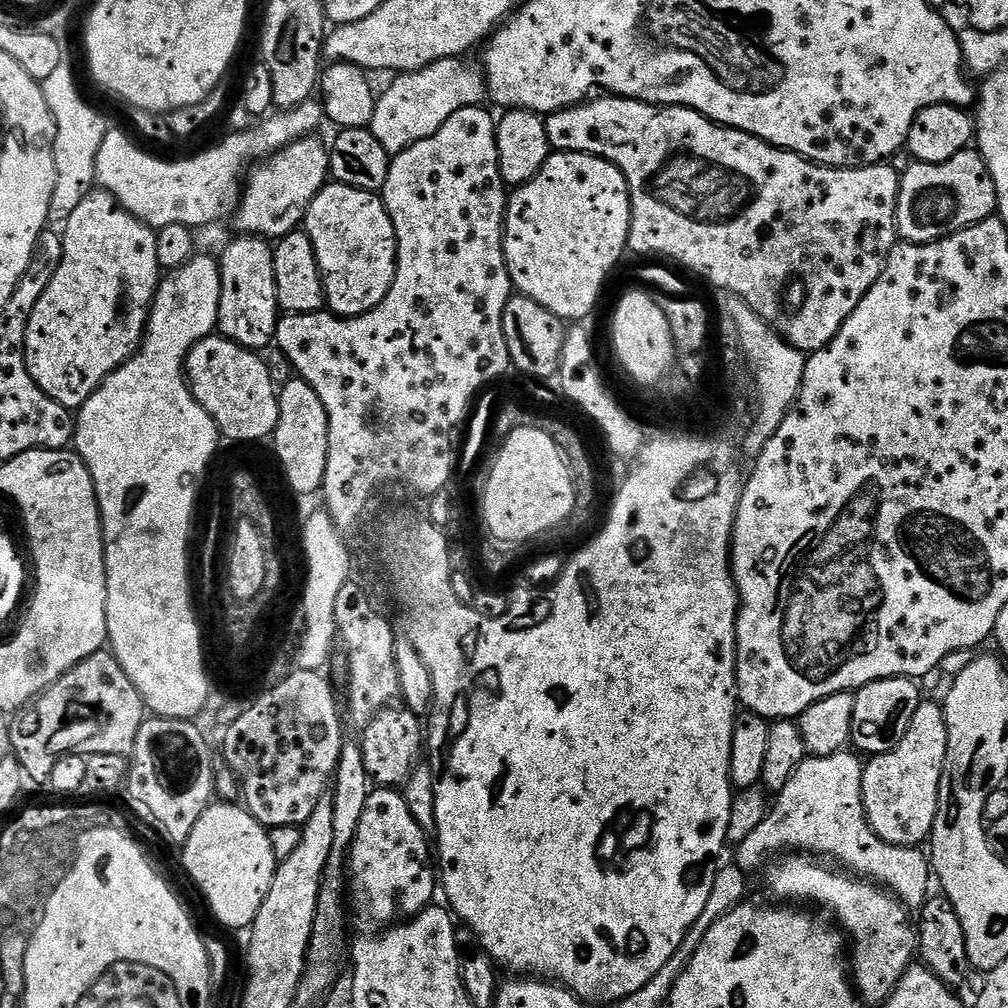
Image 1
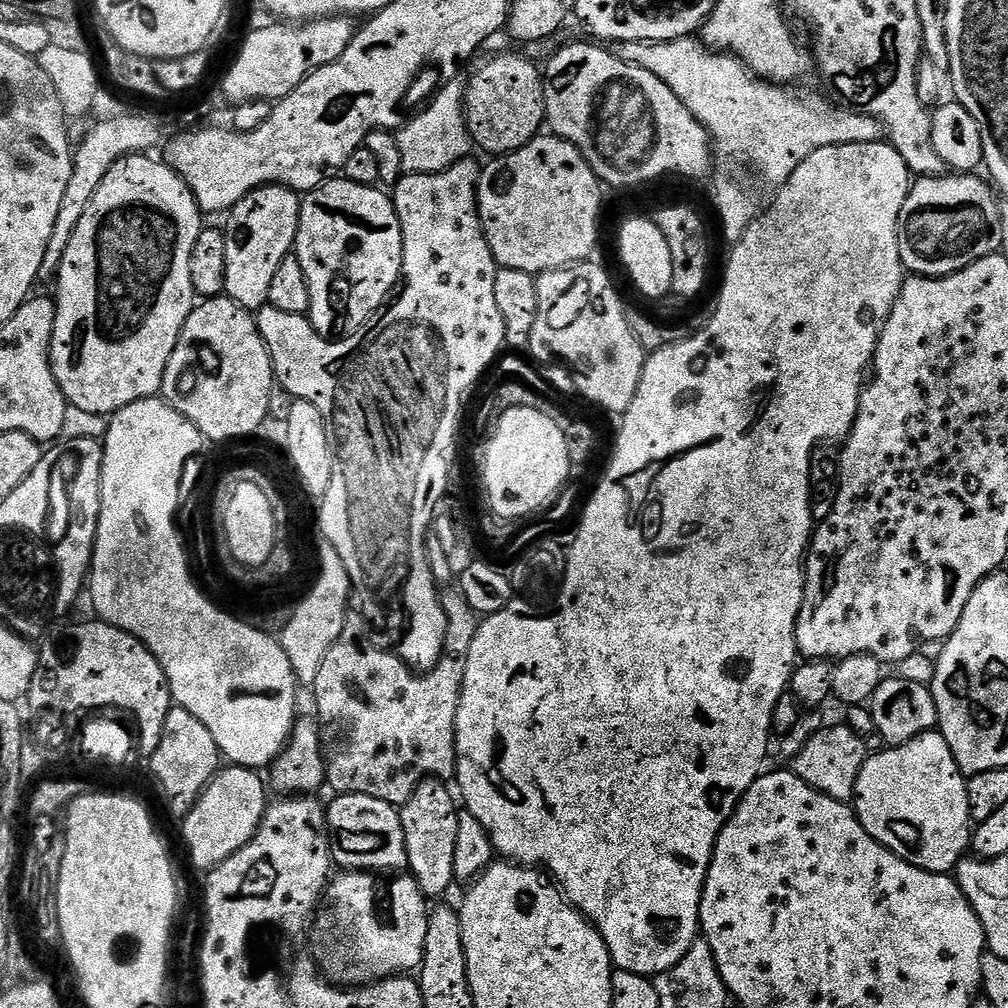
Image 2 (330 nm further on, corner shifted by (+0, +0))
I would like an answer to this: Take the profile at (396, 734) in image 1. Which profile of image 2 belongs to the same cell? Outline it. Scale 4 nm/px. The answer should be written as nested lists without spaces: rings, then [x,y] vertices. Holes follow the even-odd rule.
[[[429,778],[417,786],[405,804],[399,805],[402,830],[406,834],[408,868],[428,898],[442,895],[455,881],[454,846],[459,822],[458,800],[454,792],[452,797],[448,787],[439,778]]]

